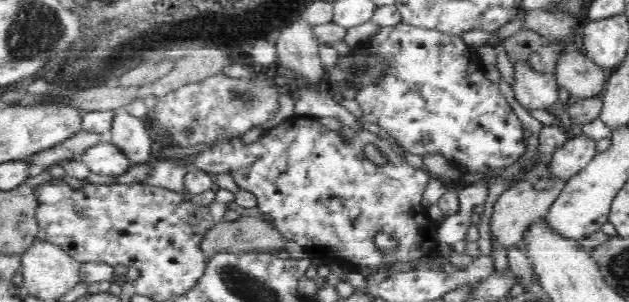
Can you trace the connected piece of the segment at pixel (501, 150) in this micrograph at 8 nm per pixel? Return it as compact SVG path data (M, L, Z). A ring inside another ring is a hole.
M403 22L395 26L381 27L373 35L373 51L387 59L384 63L383 76L369 86L363 86L357 92L357 100L363 110L362 120L377 124L393 136L403 150L417 156L425 154L441 154L447 160L461 166L459 172L464 175L469 172L485 174L483 180L473 182L458 192L459 208L455 214L446 215L445 220L438 224L437 240L455 244L465 240L467 230L471 226L471 214L478 204L487 200L487 189L495 168L503 168L517 162L521 154L527 152L527 139L523 132L521 120L509 106L499 91L499 85L487 79L479 72L481 59L473 56L471 47L462 38L441 33L435 29L421 29Z

